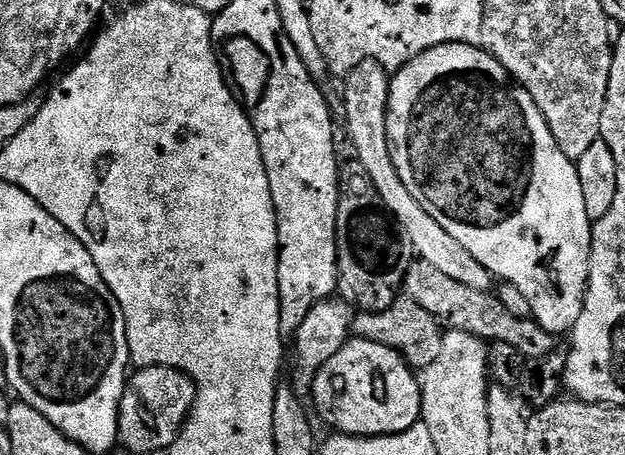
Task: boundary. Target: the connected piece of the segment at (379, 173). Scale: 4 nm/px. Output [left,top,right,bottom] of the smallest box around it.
[342,59,493,291]

